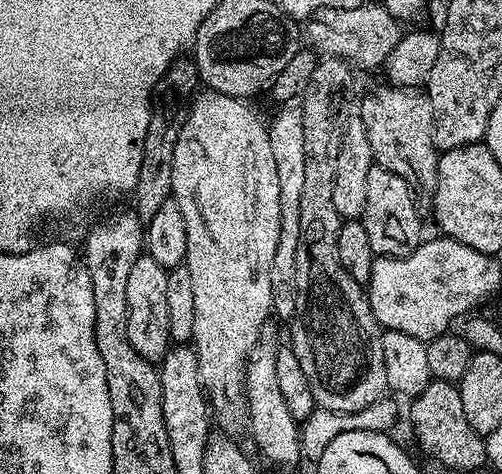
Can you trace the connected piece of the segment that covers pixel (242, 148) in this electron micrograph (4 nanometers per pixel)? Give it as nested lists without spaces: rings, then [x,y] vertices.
[[[209,90],[195,95],[190,106],[188,118],[180,130],[180,138],[176,141],[176,155],[172,158],[172,199],[174,199],[180,206],[180,214],[184,214],[184,230],[188,230],[188,250],[186,251],[186,263],[184,266],[188,270],[188,274],[192,274],[192,291],[194,292],[194,313],[196,314],[196,322],[192,326],[192,330],[194,331],[192,347],[198,356],[198,369],[200,370],[202,387],[206,389],[208,403],[212,409],[213,419],[216,421],[217,427],[219,424],[219,426],[222,427],[219,429],[231,438],[241,437],[241,432],[245,433],[250,423],[250,414],[246,404],[246,394],[244,391],[244,385],[246,382],[246,362],[249,360],[254,348],[257,347],[258,339],[262,337],[262,329],[267,327],[269,320],[266,319],[271,319],[272,316],[272,258],[276,254],[276,242],[280,242],[280,177],[276,175],[276,158],[272,158],[272,142],[270,141],[270,133],[267,125],[264,123],[264,120],[262,124],[261,118],[258,117],[257,114],[254,113],[253,110],[246,104],[249,103],[247,103],[245,99],[236,96],[229,96],[228,94],[220,94],[219,92],[211,92]]]

